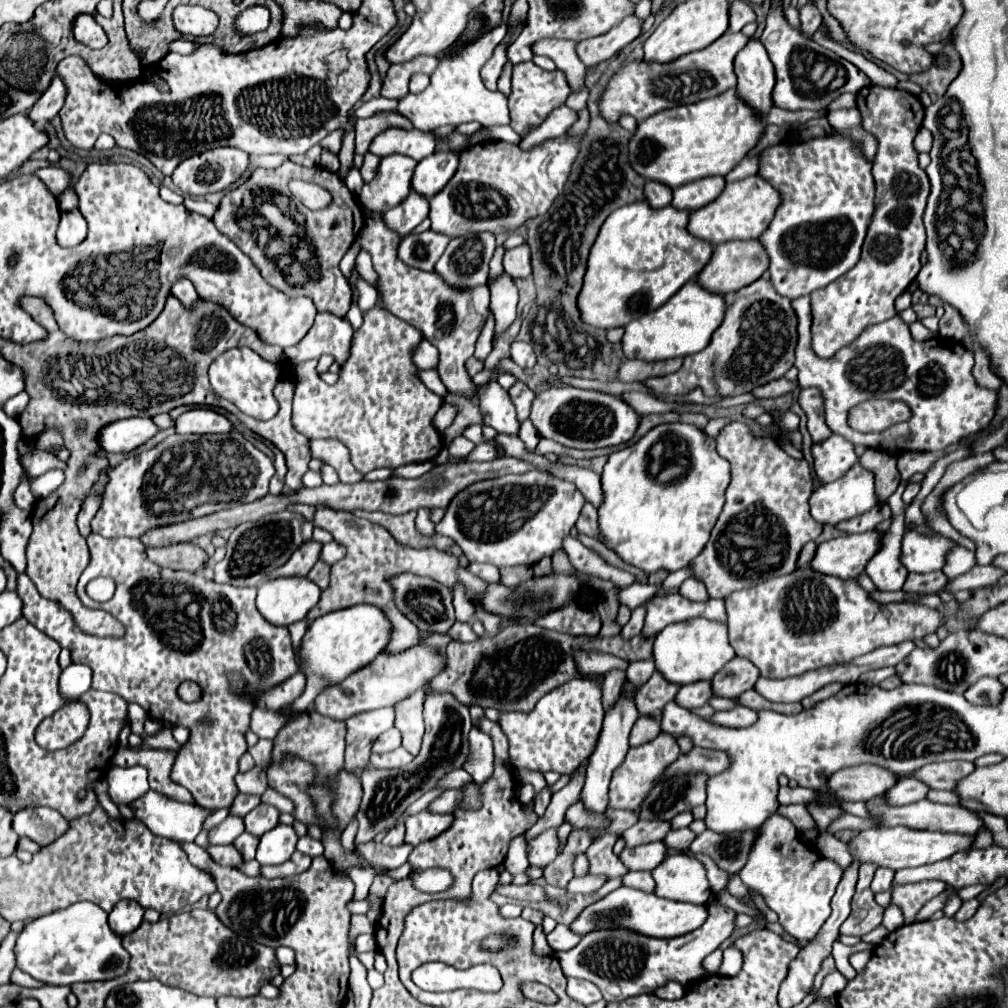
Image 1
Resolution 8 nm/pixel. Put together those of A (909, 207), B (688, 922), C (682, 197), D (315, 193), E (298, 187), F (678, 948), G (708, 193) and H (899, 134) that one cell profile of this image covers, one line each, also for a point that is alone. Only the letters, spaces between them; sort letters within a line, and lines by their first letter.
A H
B
C G
D E
F

